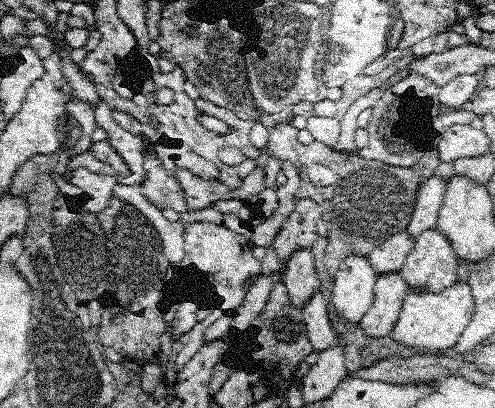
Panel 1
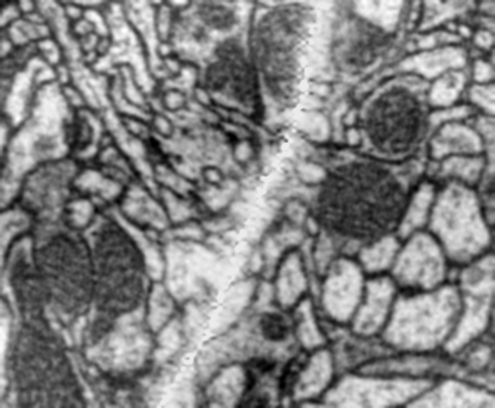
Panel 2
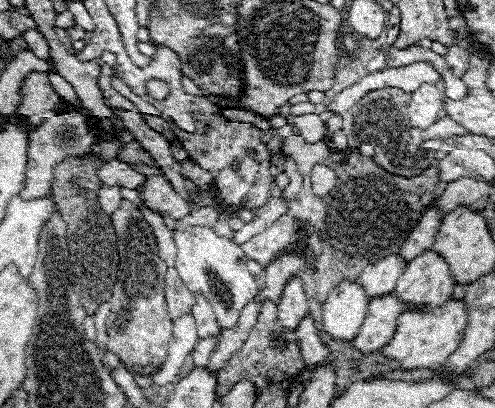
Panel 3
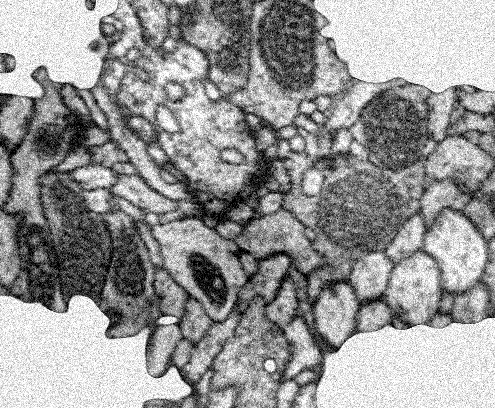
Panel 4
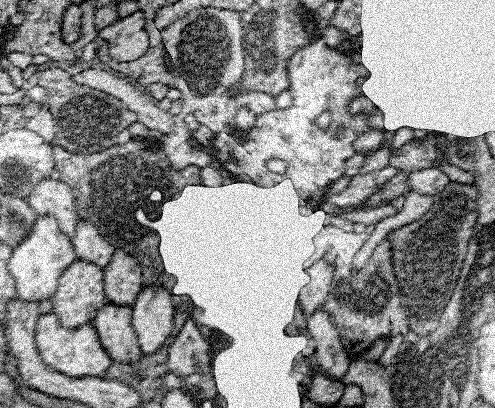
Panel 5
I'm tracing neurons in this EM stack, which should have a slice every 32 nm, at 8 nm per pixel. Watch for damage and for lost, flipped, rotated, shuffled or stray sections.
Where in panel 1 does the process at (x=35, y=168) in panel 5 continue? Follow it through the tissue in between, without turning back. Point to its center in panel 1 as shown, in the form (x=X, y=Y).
(x=459, y=141)

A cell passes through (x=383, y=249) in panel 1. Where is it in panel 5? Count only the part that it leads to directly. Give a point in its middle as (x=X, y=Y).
(x=123, y=282)

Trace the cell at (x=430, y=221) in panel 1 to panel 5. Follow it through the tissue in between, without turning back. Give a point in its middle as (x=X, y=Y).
(x=87, y=244)

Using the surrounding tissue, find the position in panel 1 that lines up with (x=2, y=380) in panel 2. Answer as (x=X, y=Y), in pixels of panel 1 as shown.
(x=20, y=362)

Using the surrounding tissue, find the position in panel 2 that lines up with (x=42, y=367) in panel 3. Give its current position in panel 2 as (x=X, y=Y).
(x=24, y=378)

